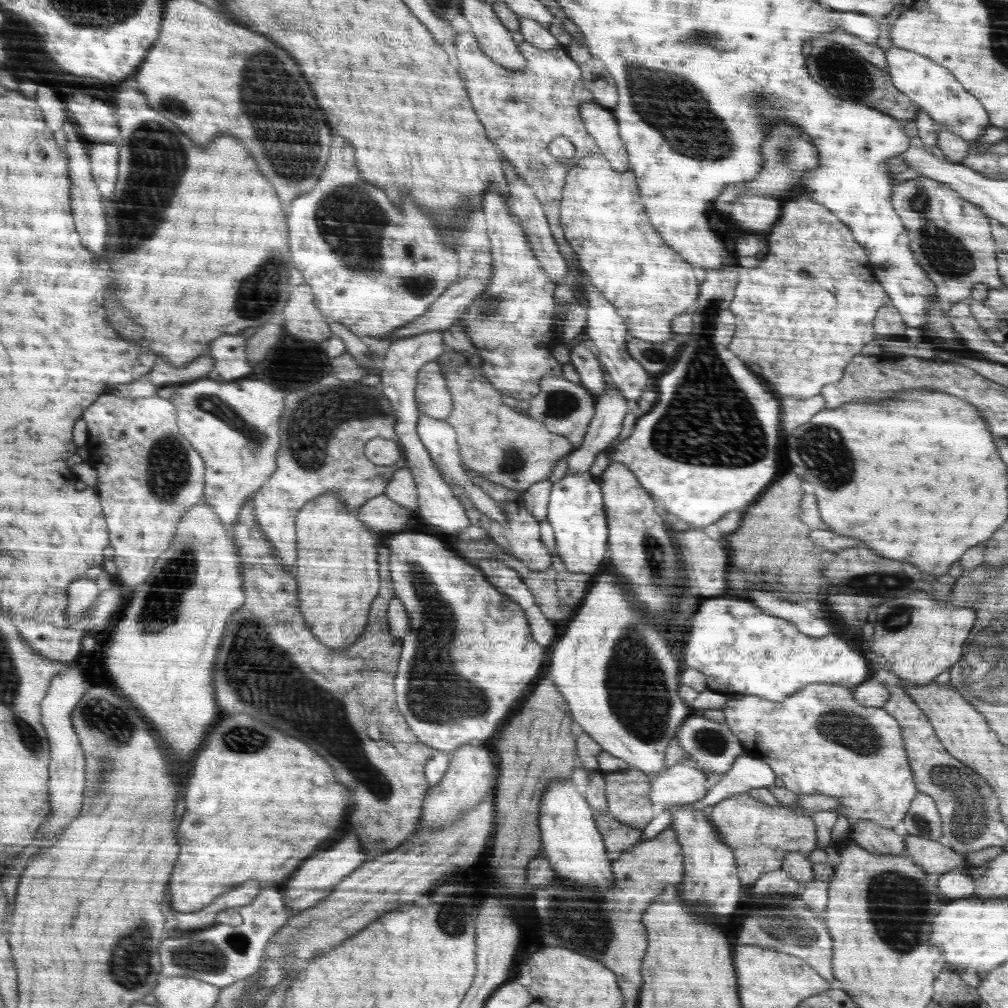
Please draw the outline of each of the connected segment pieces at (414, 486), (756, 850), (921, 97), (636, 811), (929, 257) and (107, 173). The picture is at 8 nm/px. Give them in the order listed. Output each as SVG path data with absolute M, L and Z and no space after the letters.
M404 466L395 472L395 476L388 483L385 495L410 512L419 512L418 484L411 471L408 471Z
M748 793L722 800L712 808L709 818L718 830L719 838L735 852L744 886L752 886L768 870L783 869L788 853L798 852L808 857L816 848L816 828L810 817L795 814L795 811L786 808L770 807Z
M889 47L884 51L888 64L888 73L892 78L892 85L902 93L908 95L922 110L936 122L943 124L956 136L967 141L969 149L986 151L992 143L1006 137L1006 130L990 124L988 113L976 96L966 92L960 81L944 66L936 64L912 50Z
M634 767L605 774L609 814L620 823L643 830L659 813L650 798L649 776Z
M924 175L900 182L892 196L895 210L909 232L911 250L919 260L920 266L927 271L928 278L939 288L938 301L946 312L956 302L968 301L976 285L986 284L990 289L1005 288L1003 277L998 269L998 247L991 234L990 219L982 216L976 203L968 202L968 199L948 185L926 178Z
M118 143L89 144L92 174L98 180L104 198L110 198L118 188L120 176L120 146Z

